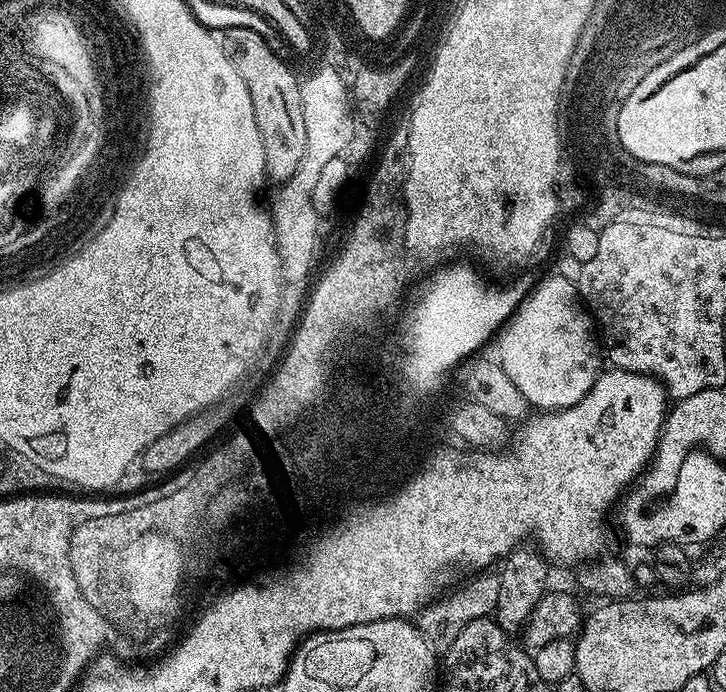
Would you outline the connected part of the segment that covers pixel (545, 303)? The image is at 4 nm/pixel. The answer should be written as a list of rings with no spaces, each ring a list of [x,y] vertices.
[[[558,274],[551,275],[536,284],[498,332],[498,362],[510,374],[510,382],[522,390],[529,405],[536,410],[574,406],[586,398],[602,371],[598,332],[580,299],[577,285]]]

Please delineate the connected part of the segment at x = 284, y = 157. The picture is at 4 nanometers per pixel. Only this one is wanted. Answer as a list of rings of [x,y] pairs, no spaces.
[[[251,26],[227,29],[226,51],[228,60],[236,67],[246,90],[250,90],[250,102],[254,106],[254,118],[264,147],[264,171],[269,181],[283,182],[296,171],[304,147],[304,119],[300,105],[301,81],[296,80],[288,64],[255,32]]]

